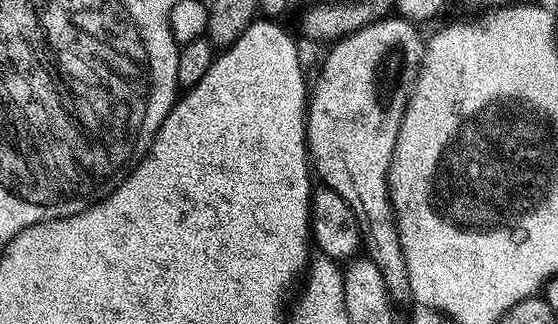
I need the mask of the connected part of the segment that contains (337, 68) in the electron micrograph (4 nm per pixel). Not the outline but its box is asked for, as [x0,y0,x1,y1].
[305,17,426,305]

